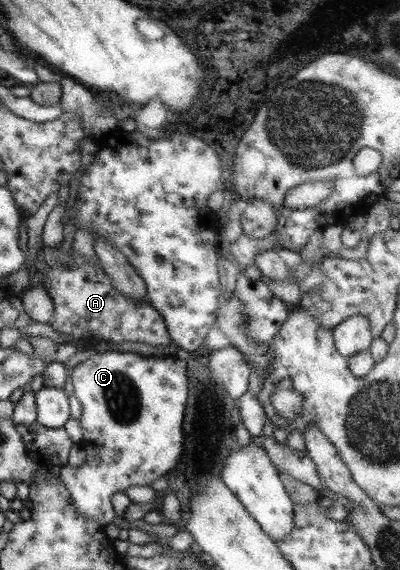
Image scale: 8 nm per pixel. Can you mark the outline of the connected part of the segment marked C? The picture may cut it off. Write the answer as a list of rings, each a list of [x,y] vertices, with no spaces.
[[[109,351],[104,354],[94,354],[90,356],[88,360],[82,362],[80,365],[73,369],[72,384],[74,384],[73,394],[78,397],[82,407],[82,416],[79,418],[79,425],[82,428],[82,444],[84,450],[86,450],[86,460],[84,464],[78,466],[78,469],[70,469],[69,467],[63,469],[60,472],[61,482],[68,488],[71,504],[78,510],[78,514],[98,522],[102,526],[106,526],[108,522],[114,522],[116,515],[114,513],[114,507],[112,507],[111,498],[118,492],[125,492],[130,486],[136,485],[148,485],[150,486],[153,480],[164,476],[168,470],[172,470],[176,464],[178,464],[178,458],[180,458],[180,452],[182,452],[182,440],[184,440],[183,420],[186,412],[186,403],[188,400],[188,377],[186,376],[187,362],[186,357],[181,356],[174,358],[174,356],[143,356],[132,352],[119,352]]]

